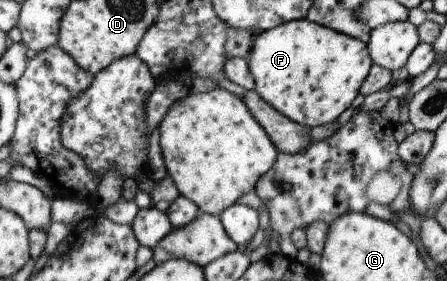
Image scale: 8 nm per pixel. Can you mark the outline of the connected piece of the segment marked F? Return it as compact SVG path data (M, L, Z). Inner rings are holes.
M306 18L254 34L246 63L256 95L283 117L309 129L348 115L372 65L361 39Z

